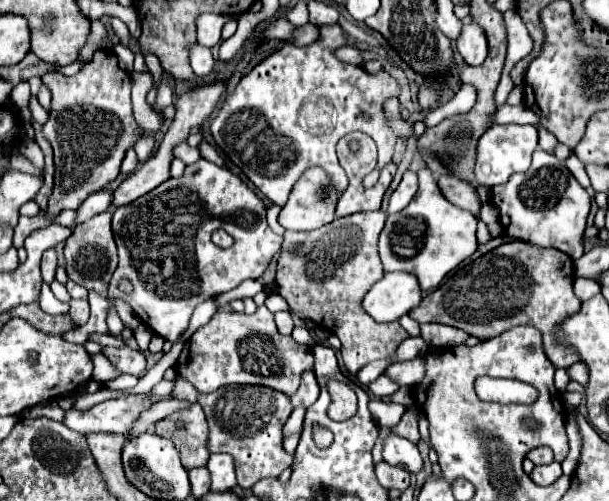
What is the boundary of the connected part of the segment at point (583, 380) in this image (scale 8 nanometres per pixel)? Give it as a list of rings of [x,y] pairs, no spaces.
[[[583,363],[571,365],[571,367],[567,369],[567,373],[569,373],[569,379],[571,379],[571,381],[577,381],[577,383],[581,383],[581,385],[587,385],[589,371],[587,371],[587,367],[585,367]]]

